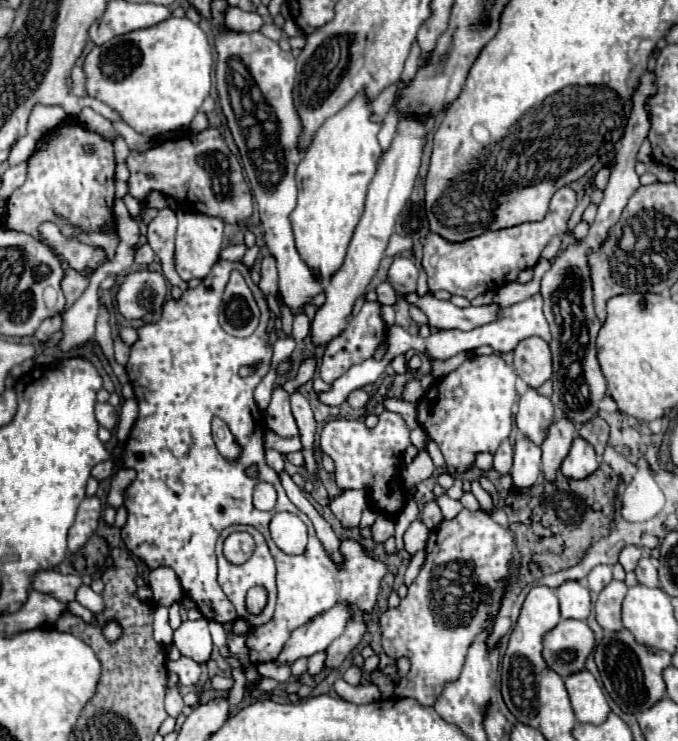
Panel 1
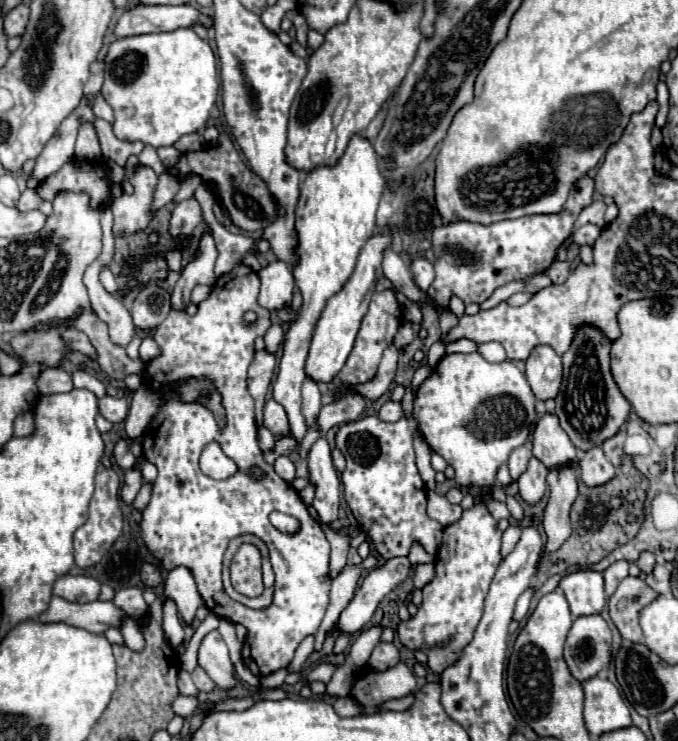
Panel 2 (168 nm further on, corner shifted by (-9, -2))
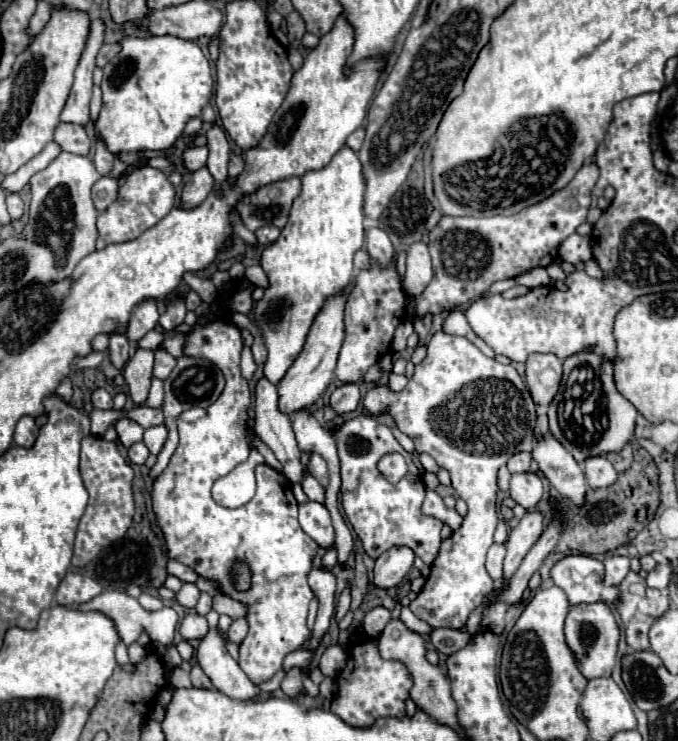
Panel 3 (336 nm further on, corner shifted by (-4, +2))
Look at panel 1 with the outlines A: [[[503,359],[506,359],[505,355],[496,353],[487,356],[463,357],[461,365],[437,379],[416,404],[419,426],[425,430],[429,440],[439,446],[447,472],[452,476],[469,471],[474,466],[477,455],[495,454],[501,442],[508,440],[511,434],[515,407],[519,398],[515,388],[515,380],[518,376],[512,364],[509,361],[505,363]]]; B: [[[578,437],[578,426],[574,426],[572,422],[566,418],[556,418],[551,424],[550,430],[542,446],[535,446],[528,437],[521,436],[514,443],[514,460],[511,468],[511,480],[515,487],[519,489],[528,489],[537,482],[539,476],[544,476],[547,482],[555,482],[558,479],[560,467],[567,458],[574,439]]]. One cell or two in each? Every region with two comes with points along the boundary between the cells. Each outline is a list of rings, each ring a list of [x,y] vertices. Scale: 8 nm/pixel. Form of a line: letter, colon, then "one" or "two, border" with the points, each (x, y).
A: one
B: two, border (540, 446), (540, 460), (541, 474)

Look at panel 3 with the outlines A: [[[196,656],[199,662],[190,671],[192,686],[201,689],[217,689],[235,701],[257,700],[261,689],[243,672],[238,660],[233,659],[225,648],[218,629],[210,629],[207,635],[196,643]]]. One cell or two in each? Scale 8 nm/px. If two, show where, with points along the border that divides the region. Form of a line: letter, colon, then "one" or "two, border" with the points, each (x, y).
A: two, border (198, 663), (205, 675), (214, 687)

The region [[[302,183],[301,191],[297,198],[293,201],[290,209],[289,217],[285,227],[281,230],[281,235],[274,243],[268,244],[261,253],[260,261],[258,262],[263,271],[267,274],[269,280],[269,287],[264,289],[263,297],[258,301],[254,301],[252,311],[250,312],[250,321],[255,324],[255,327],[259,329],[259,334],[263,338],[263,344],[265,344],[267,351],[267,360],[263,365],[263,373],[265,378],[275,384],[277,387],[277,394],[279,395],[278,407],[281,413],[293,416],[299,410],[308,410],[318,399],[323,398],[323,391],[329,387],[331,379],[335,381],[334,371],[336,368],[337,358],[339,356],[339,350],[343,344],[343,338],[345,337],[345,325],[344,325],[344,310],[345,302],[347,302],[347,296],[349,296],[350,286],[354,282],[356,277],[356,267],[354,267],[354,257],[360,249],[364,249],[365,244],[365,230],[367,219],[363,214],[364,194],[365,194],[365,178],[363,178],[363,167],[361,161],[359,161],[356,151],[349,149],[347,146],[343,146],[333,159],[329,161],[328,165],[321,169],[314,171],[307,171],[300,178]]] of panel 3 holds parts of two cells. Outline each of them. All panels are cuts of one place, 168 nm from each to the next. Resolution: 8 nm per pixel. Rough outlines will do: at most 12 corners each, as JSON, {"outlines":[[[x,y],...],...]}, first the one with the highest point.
{"outlines":[[[343,146],[307,171],[250,312],[276,386],[352,286],[365,178]],[[349,290],[327,299],[277,384],[281,413],[308,410],[335,381]]]}

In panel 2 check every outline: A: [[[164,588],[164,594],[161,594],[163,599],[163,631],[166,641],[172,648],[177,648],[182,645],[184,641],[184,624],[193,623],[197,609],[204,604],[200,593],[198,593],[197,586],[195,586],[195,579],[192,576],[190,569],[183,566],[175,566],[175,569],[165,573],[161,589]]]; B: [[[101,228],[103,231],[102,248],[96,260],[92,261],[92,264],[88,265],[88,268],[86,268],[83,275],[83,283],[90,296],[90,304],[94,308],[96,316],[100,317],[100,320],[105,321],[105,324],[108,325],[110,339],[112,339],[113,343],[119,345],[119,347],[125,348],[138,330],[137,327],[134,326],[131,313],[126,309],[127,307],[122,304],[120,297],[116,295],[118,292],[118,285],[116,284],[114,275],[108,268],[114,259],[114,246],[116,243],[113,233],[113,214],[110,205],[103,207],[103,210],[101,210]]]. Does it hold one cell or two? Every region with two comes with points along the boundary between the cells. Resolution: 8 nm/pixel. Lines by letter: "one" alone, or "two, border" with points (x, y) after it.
A: two, border (163, 599), (169, 598), (175, 604), (178, 616), (184, 623)
B: two, border (107, 268), (105, 267), (101, 271), (99, 281), (108, 293), (115, 295)

